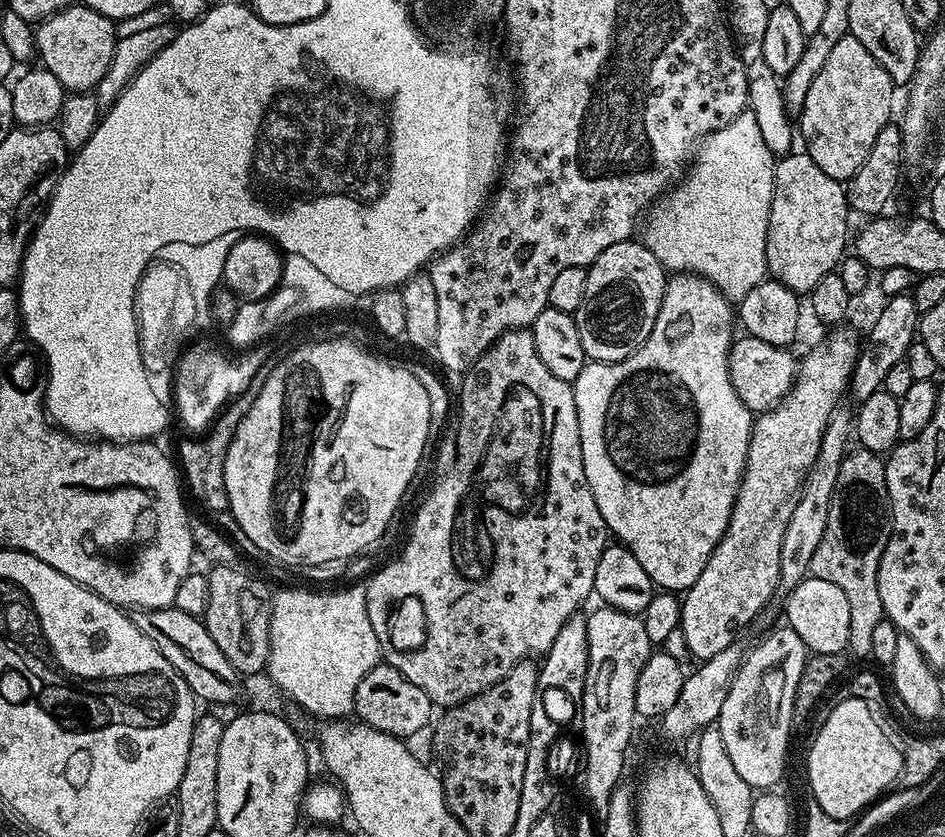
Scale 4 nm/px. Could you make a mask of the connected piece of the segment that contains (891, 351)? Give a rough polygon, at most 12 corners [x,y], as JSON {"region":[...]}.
{"region":[[913,295],[892,296],[849,382],[853,405],[881,391],[918,334]]}

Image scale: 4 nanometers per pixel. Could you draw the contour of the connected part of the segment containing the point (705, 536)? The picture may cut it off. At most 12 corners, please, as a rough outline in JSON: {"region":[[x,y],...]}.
{"region":[[667,277],[572,384],[590,494],[657,589],[724,537],[754,413],[734,304]]}

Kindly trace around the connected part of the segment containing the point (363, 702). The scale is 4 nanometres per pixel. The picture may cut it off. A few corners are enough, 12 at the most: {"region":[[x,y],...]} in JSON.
{"region":[[376,664],[358,682],[355,715],[391,736],[433,719],[426,690]]}

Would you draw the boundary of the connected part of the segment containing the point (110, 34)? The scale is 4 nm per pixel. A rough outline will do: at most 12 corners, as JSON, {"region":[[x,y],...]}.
{"region":[[73,2],[35,25],[43,67],[92,92],[114,58],[116,24]]}

